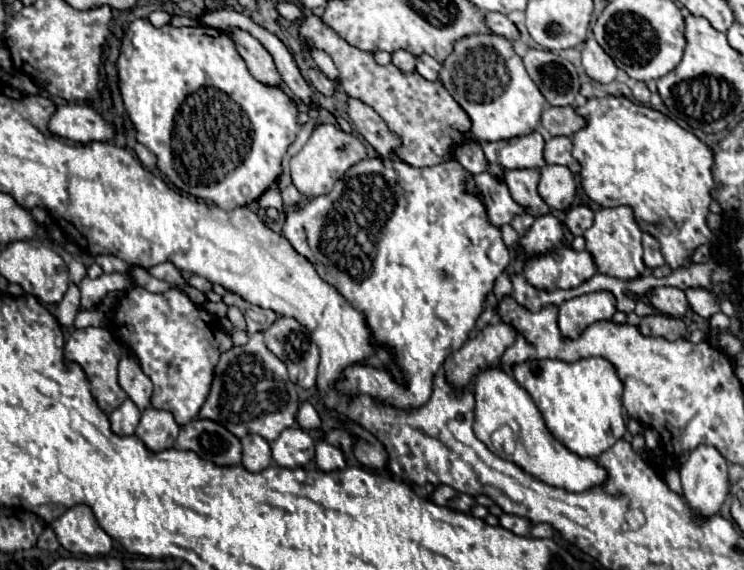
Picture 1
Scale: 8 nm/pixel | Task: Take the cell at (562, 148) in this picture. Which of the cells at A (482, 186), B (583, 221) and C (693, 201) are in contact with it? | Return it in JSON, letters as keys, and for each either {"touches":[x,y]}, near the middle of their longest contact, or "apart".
{"A":"apart","B":"apart","C":{"touches":[574,156]}}

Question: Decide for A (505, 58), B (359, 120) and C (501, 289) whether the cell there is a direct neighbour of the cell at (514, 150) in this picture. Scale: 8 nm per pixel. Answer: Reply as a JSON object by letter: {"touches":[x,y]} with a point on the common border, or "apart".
{"A":{"touches":[510,138]},"B":"apart","C":"apart"}

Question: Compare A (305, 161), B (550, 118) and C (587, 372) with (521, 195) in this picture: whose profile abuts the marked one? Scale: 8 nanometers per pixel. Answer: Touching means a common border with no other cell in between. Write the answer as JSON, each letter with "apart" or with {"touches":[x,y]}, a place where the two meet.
{"A":"apart","B":"apart","C":"apart"}

